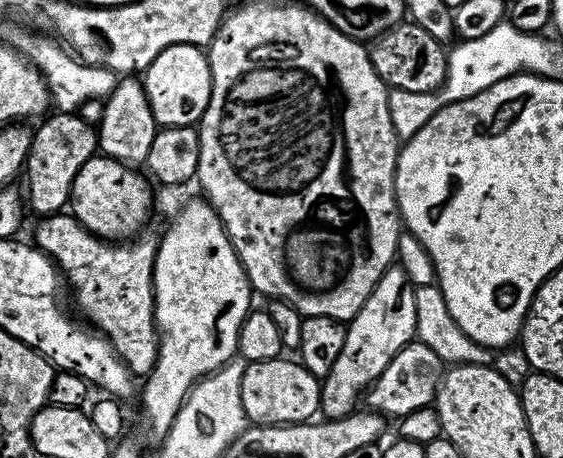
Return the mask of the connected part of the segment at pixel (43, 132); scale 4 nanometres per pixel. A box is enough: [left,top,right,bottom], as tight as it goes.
[23,113,98,216]

